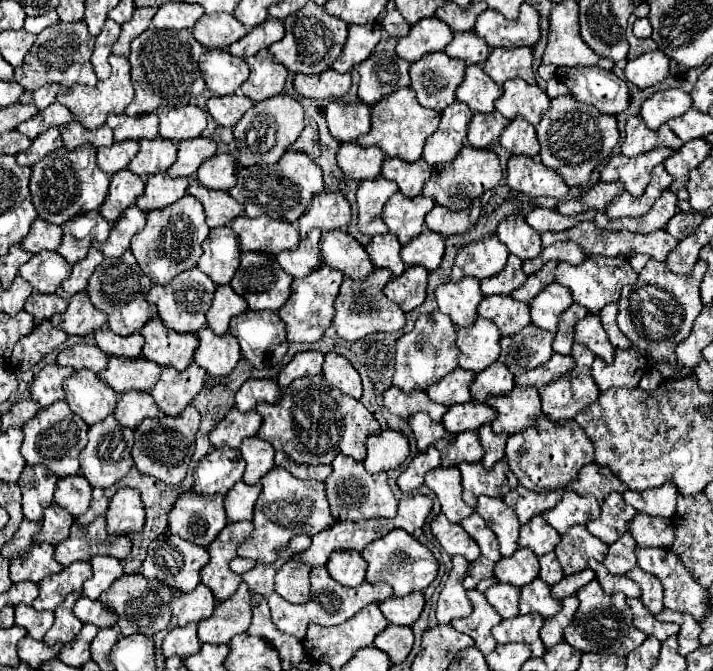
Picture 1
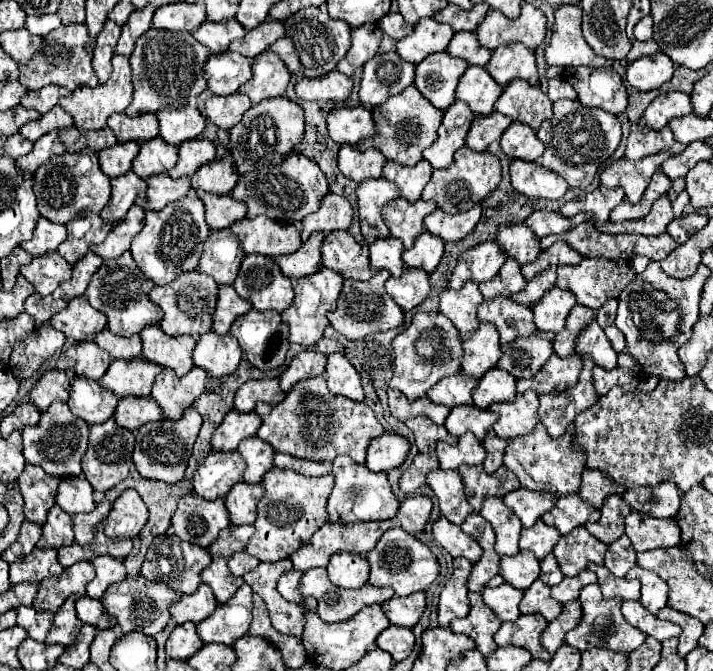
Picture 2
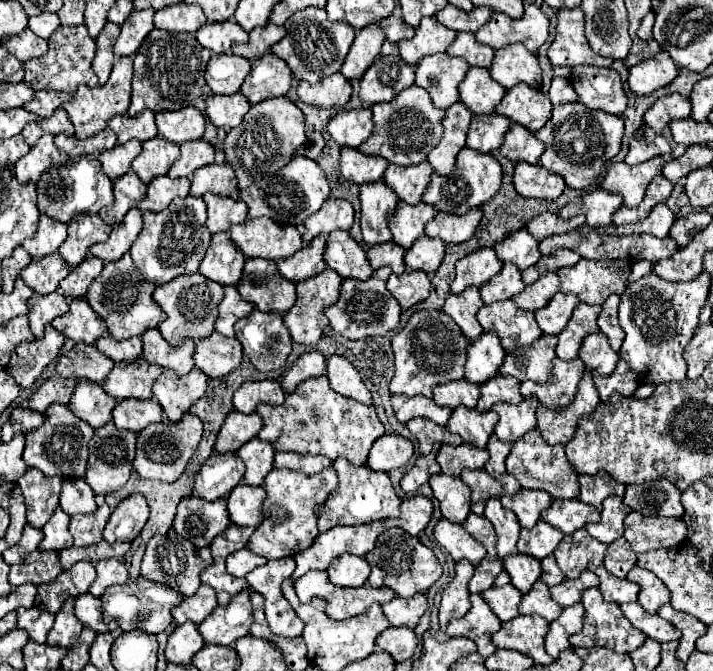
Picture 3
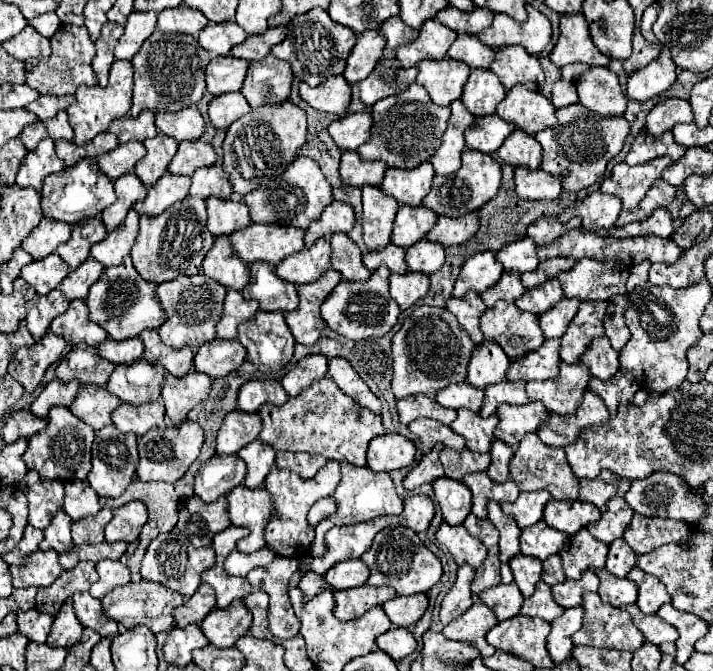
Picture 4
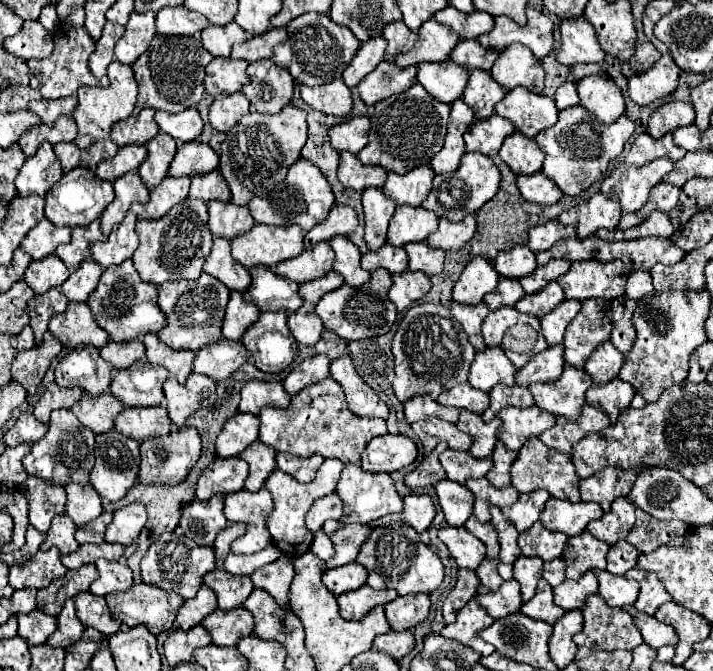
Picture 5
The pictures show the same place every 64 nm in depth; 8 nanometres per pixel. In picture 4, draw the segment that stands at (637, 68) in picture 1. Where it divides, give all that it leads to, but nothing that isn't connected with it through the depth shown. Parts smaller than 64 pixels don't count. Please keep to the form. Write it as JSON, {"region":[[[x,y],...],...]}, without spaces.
{"region":[[[661,45],[660,56],[652,64],[630,74],[626,92],[630,100],[646,102],[666,92],[674,82],[676,82],[676,64],[670,58],[668,47]]]}

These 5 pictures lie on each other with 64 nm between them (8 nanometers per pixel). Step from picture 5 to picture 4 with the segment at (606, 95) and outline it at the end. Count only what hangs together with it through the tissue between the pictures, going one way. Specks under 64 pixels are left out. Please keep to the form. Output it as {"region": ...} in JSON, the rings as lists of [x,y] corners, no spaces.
{"region":[[[590,68],[588,72],[580,74],[576,88],[580,104],[604,118],[620,116],[626,110],[628,98],[618,84],[618,76],[608,68]]]}

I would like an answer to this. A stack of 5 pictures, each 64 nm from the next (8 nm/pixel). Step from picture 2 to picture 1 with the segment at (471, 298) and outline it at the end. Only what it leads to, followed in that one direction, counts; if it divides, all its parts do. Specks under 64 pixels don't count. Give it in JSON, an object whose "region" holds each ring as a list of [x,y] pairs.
{"region":[[[466,278],[458,282],[446,282],[436,288],[436,300],[442,314],[450,316],[460,328],[468,328],[478,318],[476,308],[482,300],[480,282],[476,278]]]}

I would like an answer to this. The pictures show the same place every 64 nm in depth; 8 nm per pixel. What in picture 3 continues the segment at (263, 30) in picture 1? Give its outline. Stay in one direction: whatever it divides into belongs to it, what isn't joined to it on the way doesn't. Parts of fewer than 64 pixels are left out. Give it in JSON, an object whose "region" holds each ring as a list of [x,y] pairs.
{"region":[[[270,22],[264,28],[254,28],[248,36],[250,38],[248,38],[246,44],[234,44],[232,46],[232,54],[248,58],[248,60],[254,62],[260,56],[264,56],[278,40],[282,40],[286,36],[286,28]]]}

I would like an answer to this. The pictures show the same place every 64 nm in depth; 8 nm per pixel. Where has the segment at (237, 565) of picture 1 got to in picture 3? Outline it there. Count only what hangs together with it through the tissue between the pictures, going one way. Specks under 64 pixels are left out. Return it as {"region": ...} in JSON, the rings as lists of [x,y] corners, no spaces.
{"region":[[[246,548],[236,550],[226,558],[226,570],[234,577],[244,578],[254,568],[265,564],[268,560],[264,556],[258,556]]]}

